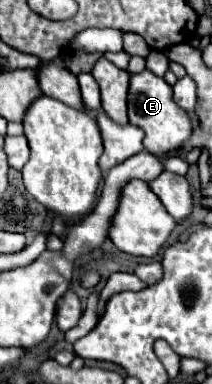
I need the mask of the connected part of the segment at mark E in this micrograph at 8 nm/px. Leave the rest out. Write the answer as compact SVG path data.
M149 69L129 75L129 93L127 93L127 113L129 121L145 131L143 145L153 155L165 155L169 151L175 151L181 147L193 131L191 119L183 109L177 109L177 103L173 101L171 87L165 83L165 79L157 77Z

